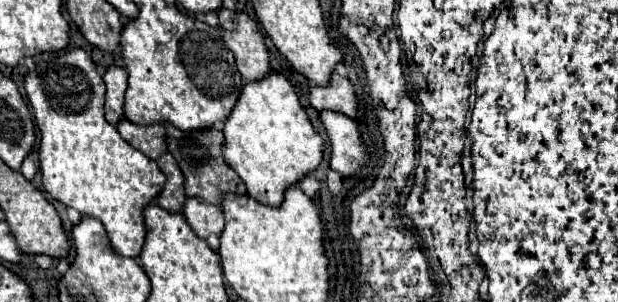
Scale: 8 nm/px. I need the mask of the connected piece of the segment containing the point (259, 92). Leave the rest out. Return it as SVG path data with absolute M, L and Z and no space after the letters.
M276 72L254 84L244 84L242 96L224 124L224 138L224 158L244 180L248 194L276 208L284 202L288 186L298 184L324 158L324 138L314 130L292 84Z

